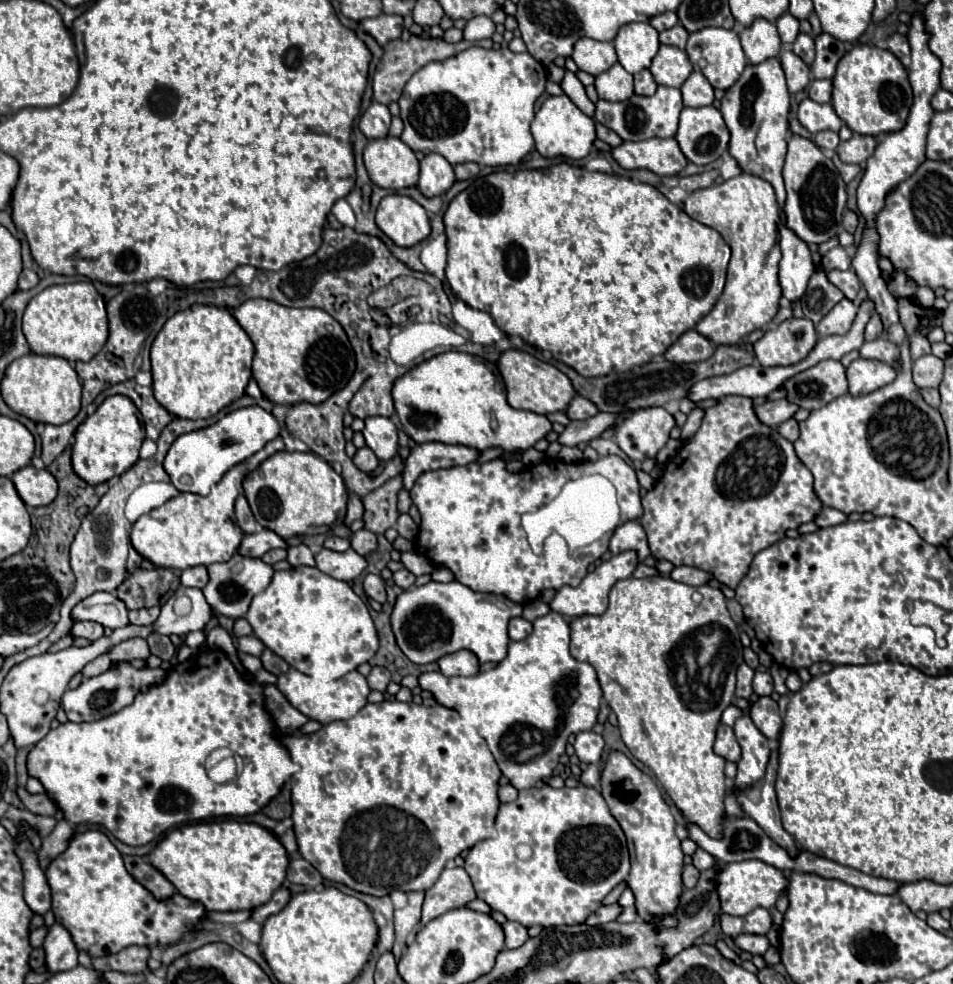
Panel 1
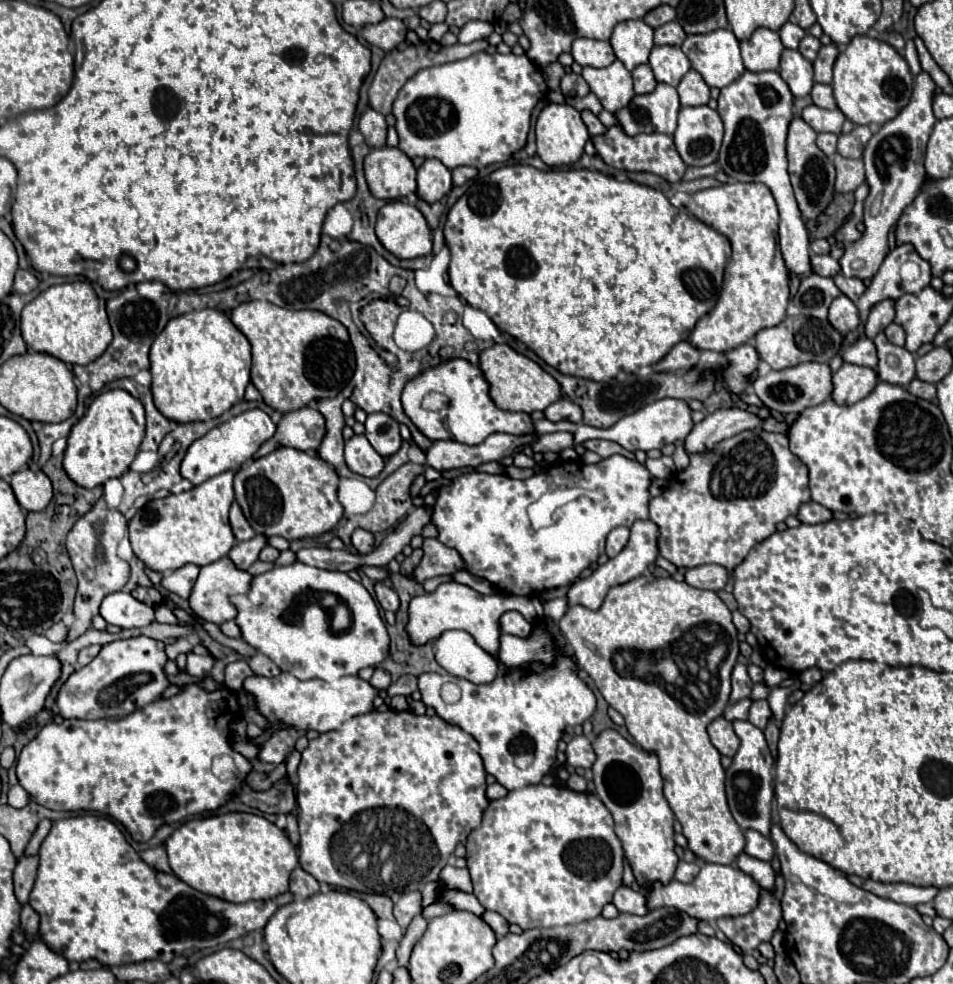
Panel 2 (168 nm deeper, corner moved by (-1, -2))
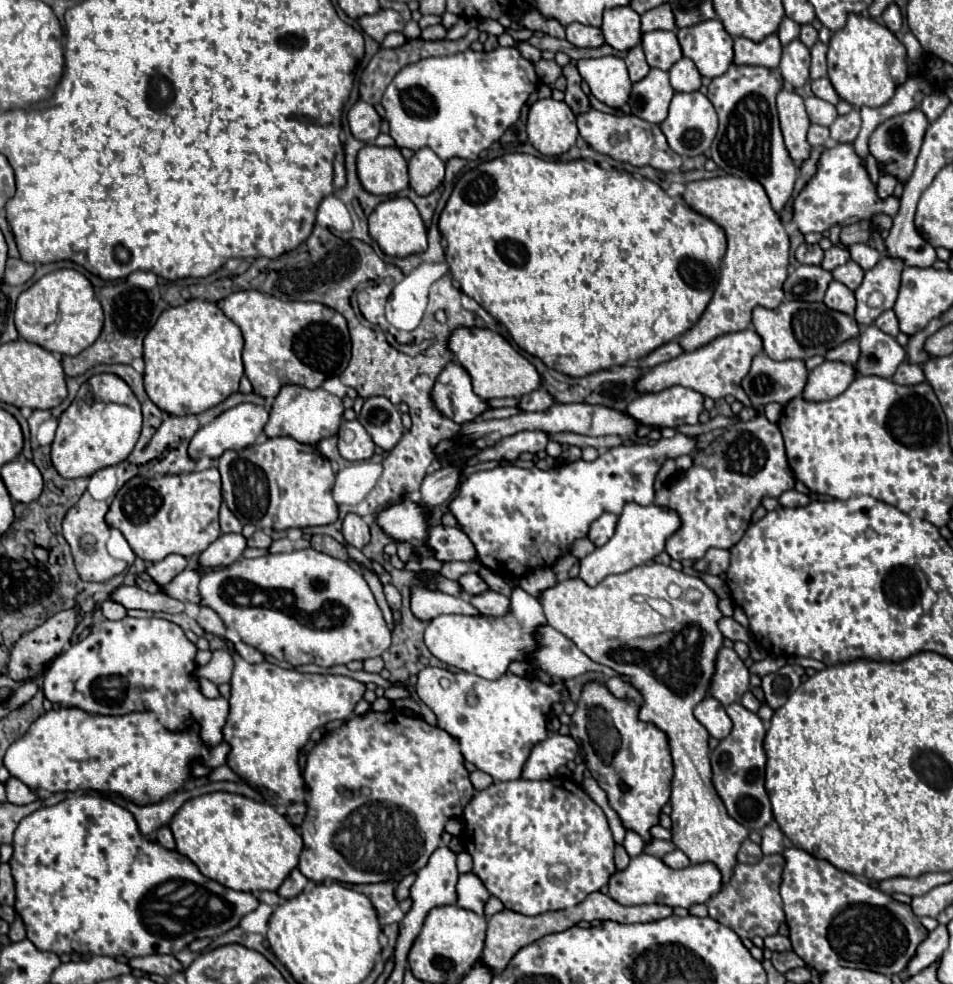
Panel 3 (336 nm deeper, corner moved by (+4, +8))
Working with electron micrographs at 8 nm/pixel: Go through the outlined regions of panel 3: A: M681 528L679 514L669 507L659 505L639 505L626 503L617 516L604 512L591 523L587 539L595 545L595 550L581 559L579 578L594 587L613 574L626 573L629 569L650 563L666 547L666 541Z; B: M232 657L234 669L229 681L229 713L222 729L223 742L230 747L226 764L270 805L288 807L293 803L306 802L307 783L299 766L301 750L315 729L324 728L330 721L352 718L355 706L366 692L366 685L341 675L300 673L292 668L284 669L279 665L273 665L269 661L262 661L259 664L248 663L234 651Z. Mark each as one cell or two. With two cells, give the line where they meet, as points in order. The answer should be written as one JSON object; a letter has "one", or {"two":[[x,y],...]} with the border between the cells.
{"A":{"two":[[618,516],[614,533],[603,544],[596,547]]},"B":"one"}

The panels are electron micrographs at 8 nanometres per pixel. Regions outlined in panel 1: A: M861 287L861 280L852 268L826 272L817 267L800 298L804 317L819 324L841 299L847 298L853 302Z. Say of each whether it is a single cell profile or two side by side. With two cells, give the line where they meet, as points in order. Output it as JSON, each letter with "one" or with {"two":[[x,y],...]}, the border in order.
{"A":{"two":[[827,272],[826,276],[845,297]]}}

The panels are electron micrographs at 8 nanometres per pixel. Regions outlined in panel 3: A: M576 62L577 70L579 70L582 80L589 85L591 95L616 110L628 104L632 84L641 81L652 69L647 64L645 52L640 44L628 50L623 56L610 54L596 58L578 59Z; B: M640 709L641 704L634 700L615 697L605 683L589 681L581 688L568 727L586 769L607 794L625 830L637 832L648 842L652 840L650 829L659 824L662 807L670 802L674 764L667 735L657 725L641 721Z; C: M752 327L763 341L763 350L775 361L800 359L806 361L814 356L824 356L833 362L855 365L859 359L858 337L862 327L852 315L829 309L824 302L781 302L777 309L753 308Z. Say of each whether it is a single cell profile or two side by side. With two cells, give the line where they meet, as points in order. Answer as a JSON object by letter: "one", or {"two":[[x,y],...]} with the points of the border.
{"A":{"two":[[623,56],[629,80],[632,83]]},"B":"one","C":{"two":[[857,338],[852,337],[844,340],[823,355]]}}

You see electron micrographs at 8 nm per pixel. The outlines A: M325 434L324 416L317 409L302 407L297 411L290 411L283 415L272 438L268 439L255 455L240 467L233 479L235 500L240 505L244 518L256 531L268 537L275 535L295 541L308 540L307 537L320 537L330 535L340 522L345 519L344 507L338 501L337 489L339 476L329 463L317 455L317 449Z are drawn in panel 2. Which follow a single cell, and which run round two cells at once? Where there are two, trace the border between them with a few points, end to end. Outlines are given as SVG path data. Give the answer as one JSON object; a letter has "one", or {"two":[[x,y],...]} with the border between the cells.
{"A":{"two":[[315,453],[290,446],[278,446],[264,456],[259,456],[253,460]]}}

